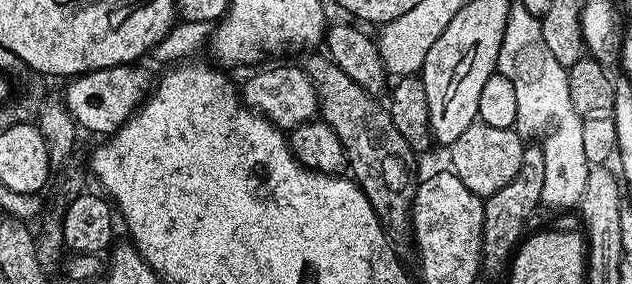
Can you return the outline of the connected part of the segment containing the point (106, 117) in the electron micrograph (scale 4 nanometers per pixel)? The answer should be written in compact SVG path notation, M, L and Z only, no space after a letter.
M132 64L115 66L111 70L90 70L87 74L70 79L66 83L65 105L75 118L75 125L86 133L88 130L91 134L103 134L99 136L110 136L121 129L128 118L143 105L152 85L150 76L141 67L142 65Z

